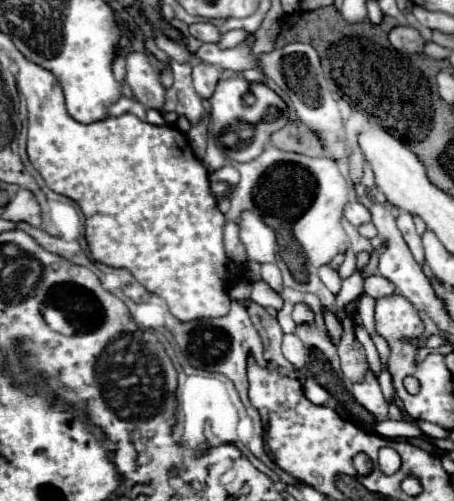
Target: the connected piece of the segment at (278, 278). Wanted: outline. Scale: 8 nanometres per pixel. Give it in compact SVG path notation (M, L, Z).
M266 263L262 265L262 279L276 291L282 289L282 275L280 275L280 269L274 265L274 263Z

